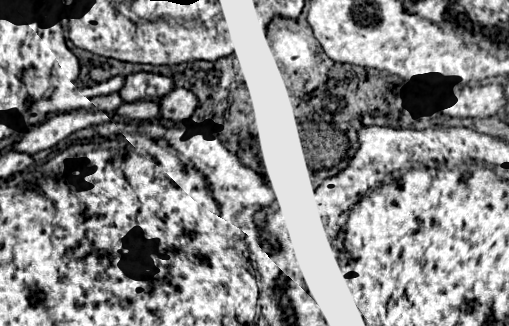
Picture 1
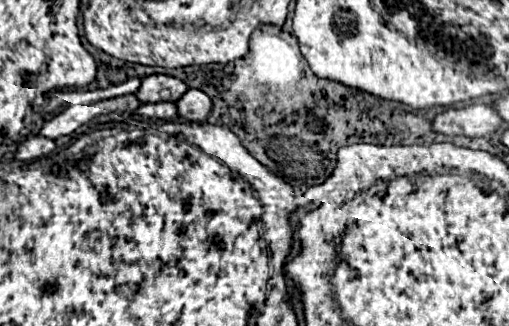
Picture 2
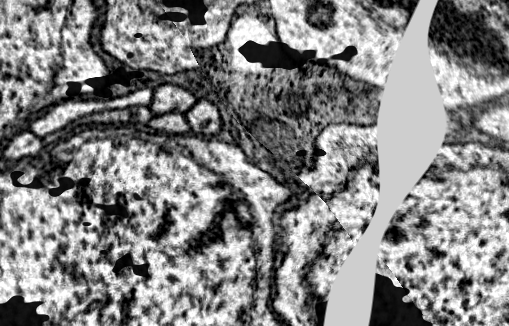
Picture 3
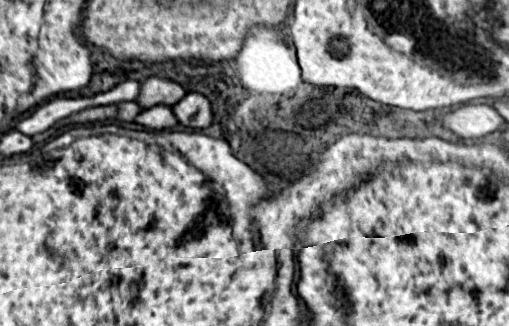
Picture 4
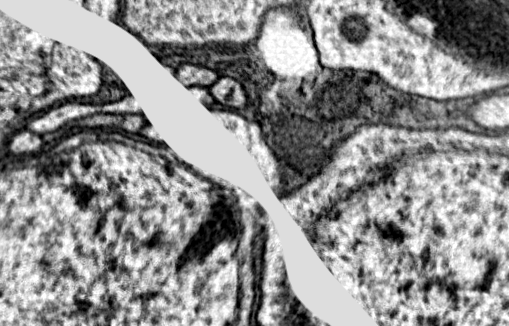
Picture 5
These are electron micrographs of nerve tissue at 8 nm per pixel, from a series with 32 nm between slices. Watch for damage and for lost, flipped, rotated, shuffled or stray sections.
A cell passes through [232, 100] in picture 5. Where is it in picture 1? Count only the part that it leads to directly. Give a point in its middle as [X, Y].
[179, 106]

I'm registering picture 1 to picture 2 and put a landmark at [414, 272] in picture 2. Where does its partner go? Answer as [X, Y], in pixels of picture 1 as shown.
[404, 255]

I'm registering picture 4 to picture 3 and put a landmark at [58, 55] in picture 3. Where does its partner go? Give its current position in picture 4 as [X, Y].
[36, 48]

